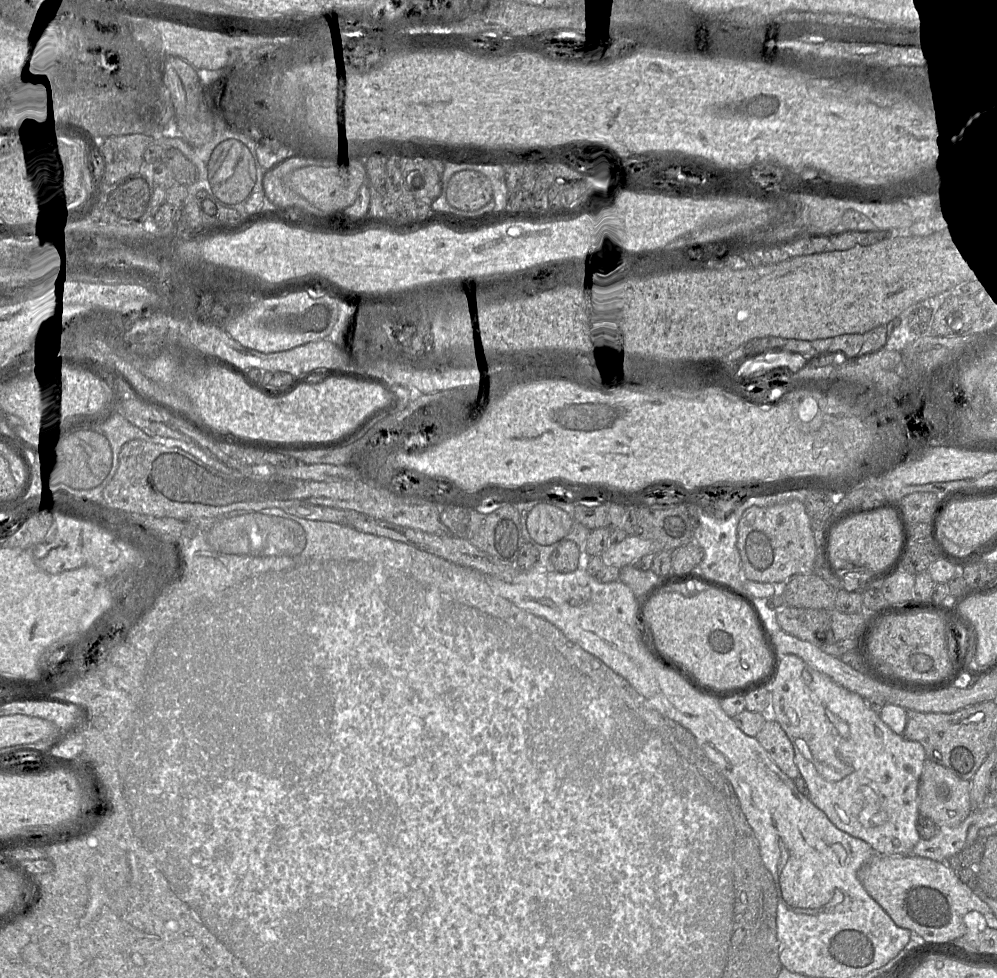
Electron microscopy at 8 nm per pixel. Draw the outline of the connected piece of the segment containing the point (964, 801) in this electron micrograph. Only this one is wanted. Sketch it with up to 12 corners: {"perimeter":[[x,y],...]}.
{"perimeter":[[926,759],[920,815],[956,827],[971,812],[971,782]]}

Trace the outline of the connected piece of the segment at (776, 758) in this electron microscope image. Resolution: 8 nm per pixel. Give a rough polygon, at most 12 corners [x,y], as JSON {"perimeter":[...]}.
{"perimeter":[[767,716],[755,738],[785,775],[800,777],[793,745]]}

